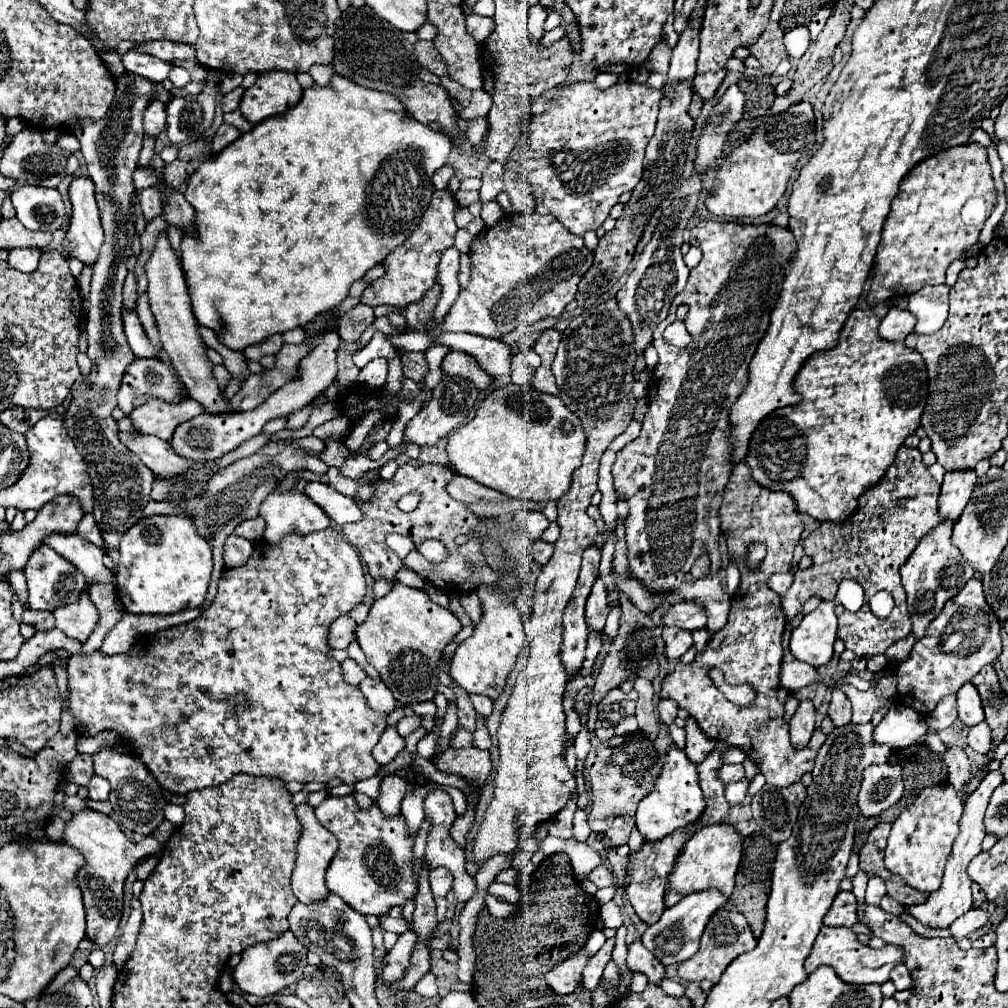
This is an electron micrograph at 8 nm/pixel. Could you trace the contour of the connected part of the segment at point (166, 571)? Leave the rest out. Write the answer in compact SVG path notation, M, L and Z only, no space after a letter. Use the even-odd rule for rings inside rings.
M143 517L121 539L117 597L123 607L133 613L169 615L183 609L193 609L205 601L211 571L211 547L195 533L189 517Z

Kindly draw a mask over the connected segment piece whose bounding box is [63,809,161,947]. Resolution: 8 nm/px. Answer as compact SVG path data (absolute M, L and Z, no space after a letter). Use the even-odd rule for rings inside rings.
M93 809L73 813L71 821L67 821L65 825L63 843L77 849L85 857L85 865L77 871L75 879L83 891L87 911L87 939L91 939L99 947L105 947L113 941L119 929L123 911L123 883L127 875L141 859L155 855L161 849L161 845L155 837L145 837L141 843L129 841L109 815Z

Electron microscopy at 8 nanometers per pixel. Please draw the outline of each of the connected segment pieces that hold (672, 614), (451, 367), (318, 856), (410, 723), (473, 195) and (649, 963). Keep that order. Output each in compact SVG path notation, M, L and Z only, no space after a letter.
M675 603L671 605L667 611L663 611L661 615L661 621L665 627L681 627L681 629L689 629L689 631L695 631L695 629L703 629L707 619L705 619L705 613L701 611L701 607L693 605L693 603Z
M451 351L443 359L441 369L443 369L443 373L471 379L479 389L485 389L491 383L491 377L475 363L475 359L469 357L469 355L465 355L465 353L461 353L461 351Z
M297 805L295 807L295 815L297 815L297 821L301 825L301 831L299 831L299 841L297 841L297 859L295 859L295 869L293 869L293 875L291 875L291 885L293 885L293 893L299 901L317 901L317 899L323 899L323 895L329 893L327 885L325 885L325 869L329 867L329 861L333 859L337 847L339 847L339 841L337 837L333 837L333 833L329 833L321 823L319 819L315 817L315 811L311 805Z
M403 717L399 723L397 723L397 731L399 731L399 735L401 737L407 737L411 731L415 731L417 727L421 727L421 721L419 721L419 717Z
M457 191L455 193L455 199L461 207L469 207L471 203L477 203L479 201L479 193L477 191Z
M635 939L629 945L629 953L627 953L627 967L631 971L641 971L647 975L647 979L655 985L659 985L659 981L665 977L665 969L663 965L643 947L643 943L639 939Z

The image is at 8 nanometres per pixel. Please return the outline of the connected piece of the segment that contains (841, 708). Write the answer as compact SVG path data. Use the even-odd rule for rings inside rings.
M833 689L833 697L829 703L829 717L837 727L843 727L845 723L851 721L851 703L839 689Z

